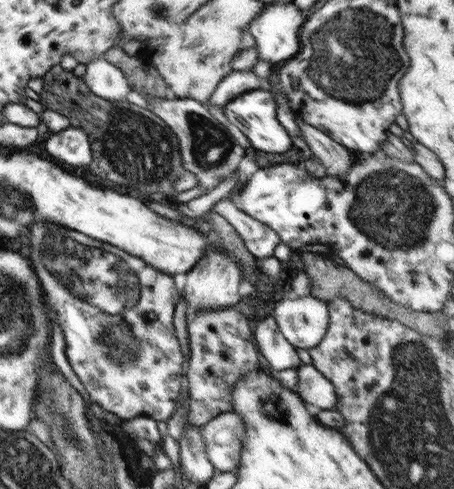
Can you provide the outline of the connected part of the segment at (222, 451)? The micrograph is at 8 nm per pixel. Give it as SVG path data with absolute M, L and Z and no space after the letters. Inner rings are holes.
M234 412L220 414L210 423L200 426L207 447L207 456L217 473L234 471L244 446L246 425Z

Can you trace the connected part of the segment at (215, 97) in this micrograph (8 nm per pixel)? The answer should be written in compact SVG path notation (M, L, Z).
M232 70L232 73L228 73L228 76L224 77L224 79L220 81L220 84L214 89L214 92L212 92L206 104L213 105L221 110L224 110L226 103L231 101L234 97L250 90L267 88L267 85L267 81L258 77L253 70Z

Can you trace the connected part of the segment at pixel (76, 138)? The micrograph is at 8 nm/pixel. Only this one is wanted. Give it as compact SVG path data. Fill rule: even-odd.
M72 126L44 138L44 150L56 160L62 160L70 166L90 166L93 154L86 132Z

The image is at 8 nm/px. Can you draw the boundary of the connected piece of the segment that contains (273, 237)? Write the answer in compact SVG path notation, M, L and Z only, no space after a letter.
M222 198L213 205L213 210L234 227L242 237L246 248L257 258L268 258L274 254L274 248L281 242L281 238L272 228L252 218L237 208L228 198Z

